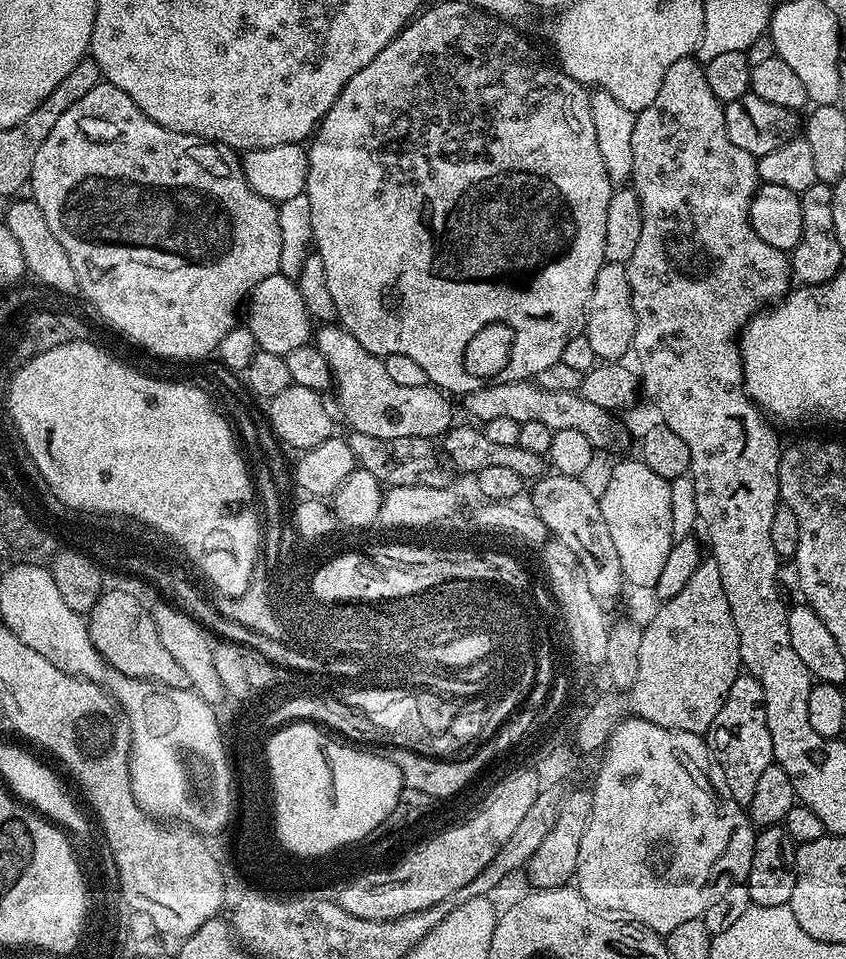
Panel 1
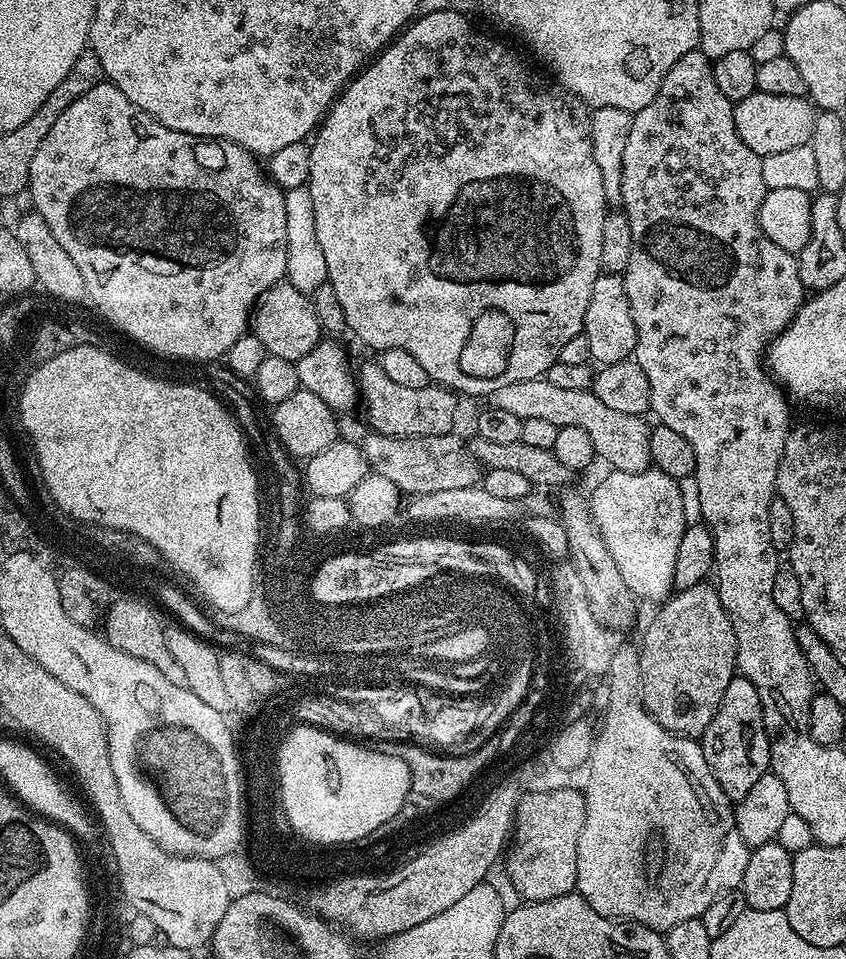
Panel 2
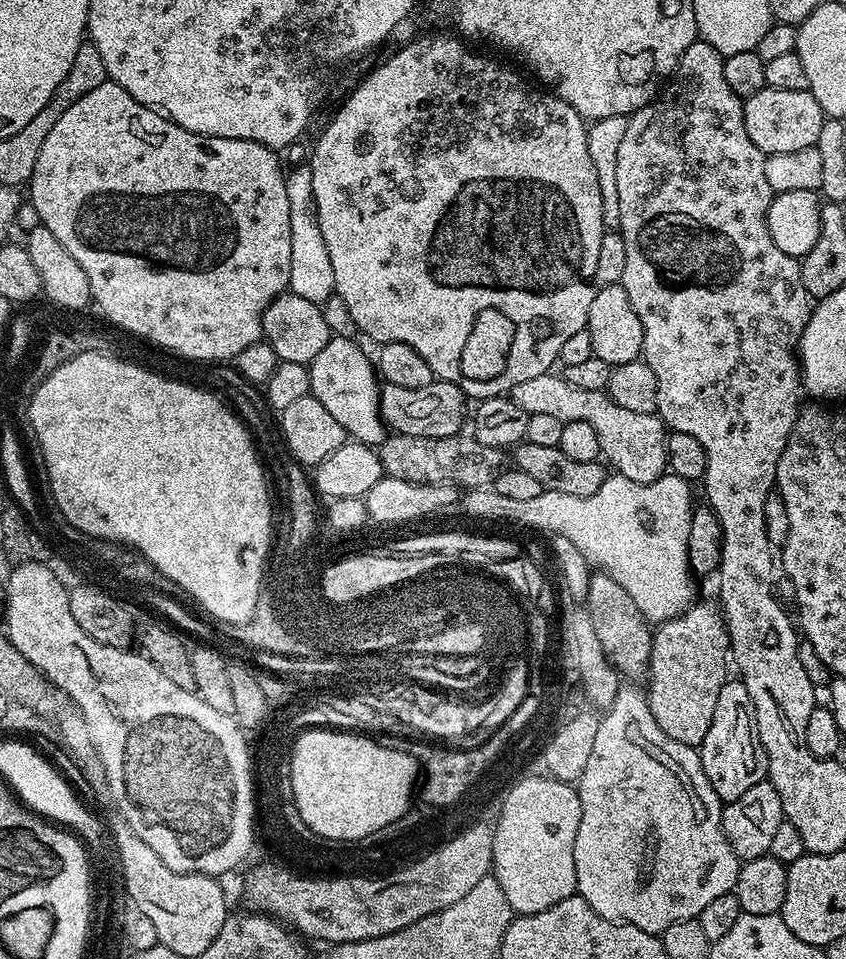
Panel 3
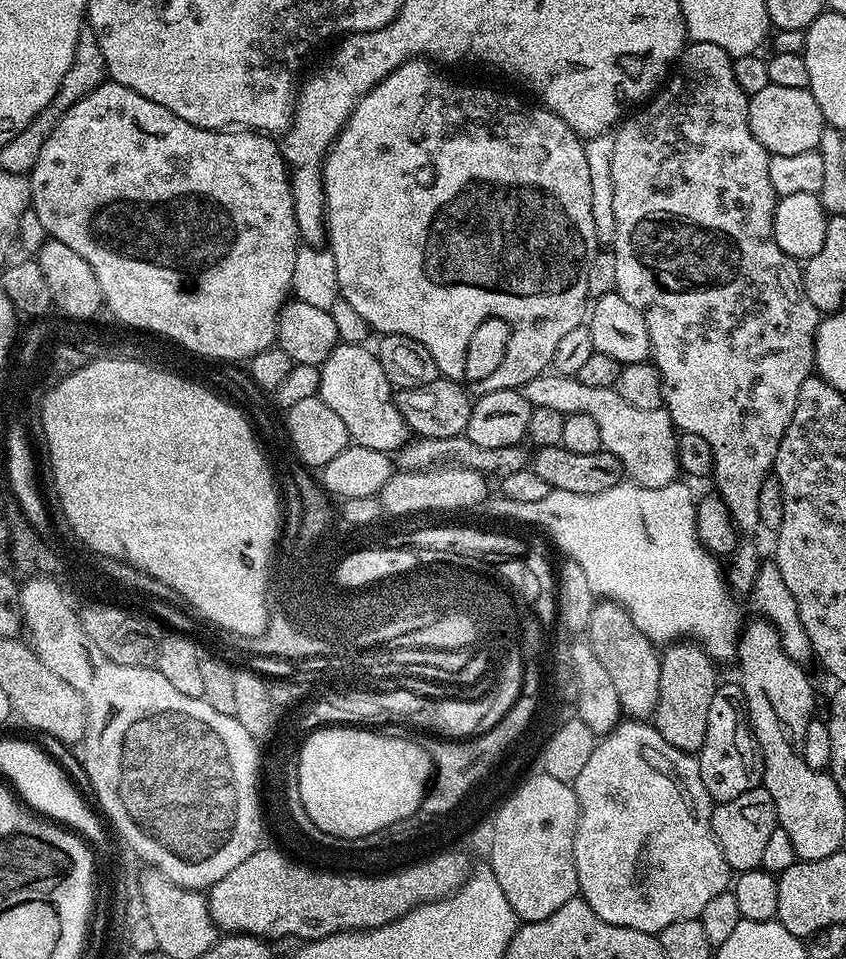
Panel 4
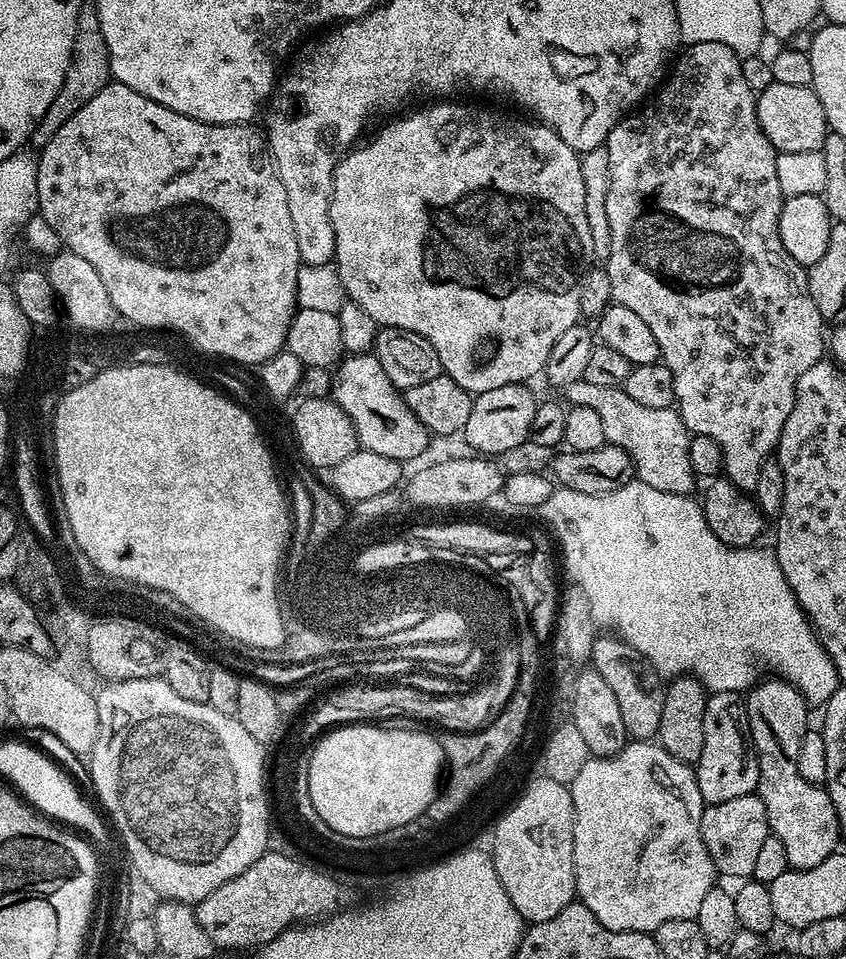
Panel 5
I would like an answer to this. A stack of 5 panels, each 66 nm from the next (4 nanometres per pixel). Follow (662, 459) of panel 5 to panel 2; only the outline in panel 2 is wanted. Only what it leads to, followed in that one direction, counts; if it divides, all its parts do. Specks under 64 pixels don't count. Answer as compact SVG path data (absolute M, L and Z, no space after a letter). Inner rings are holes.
M537 378L534 380L523 380L522 382L510 382L510 386L502 386L498 390L494 390L490 393L490 404L491 407L497 408L498 410L510 410L512 414L518 414L520 420L526 418L543 418L549 422L554 422L554 426L561 428L562 426L578 426L582 430L586 430L586 434L590 434L590 442L594 442L594 450L596 451L597 457L602 461L605 460L609 465L609 469L618 472L645 472L645 470L652 464L652 447L650 446L650 438L648 433L650 431L649 425L644 425L645 422L641 417L635 416L634 414L622 414L618 410L613 410L610 406L605 406L600 399L594 398L594 394L591 390L565 390L558 386L553 386L547 378Z

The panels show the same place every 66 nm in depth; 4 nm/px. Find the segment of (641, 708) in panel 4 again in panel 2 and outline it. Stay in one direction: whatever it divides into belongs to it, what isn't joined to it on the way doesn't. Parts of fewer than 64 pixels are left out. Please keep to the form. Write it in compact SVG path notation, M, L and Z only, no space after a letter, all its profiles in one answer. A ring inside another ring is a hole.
M565 491L561 498L560 504L558 500L558 519L564 525L566 530L566 538L569 539L570 557L578 578L582 578L582 587L586 589L586 602L590 602L590 611L594 614L594 618L598 620L601 626L609 630L617 630L616 628L628 628L636 620L636 604L637 597L633 596L630 586L626 586L621 572L618 570L618 562L614 562L614 558L610 555L610 550L606 550L606 542L600 537L600 531L596 529L596 523L592 521L592 510L587 499L584 500L576 492Z

